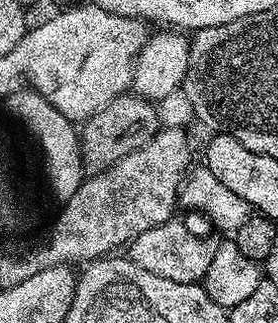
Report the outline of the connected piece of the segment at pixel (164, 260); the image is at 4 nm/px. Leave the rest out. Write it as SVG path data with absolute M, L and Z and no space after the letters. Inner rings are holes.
M172 219L157 227L149 227L149 231L141 231L141 235L137 235L126 246L125 256L144 271L161 275L161 279L173 279L173 283L194 285L204 280L206 272L212 266L221 237L215 231L211 231L208 237L198 237L185 222L179 220Z

